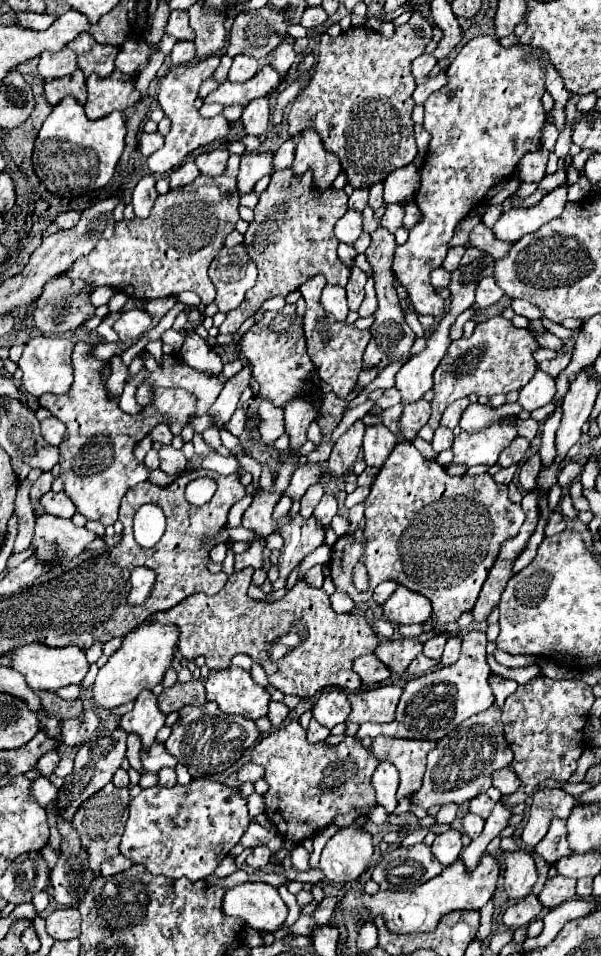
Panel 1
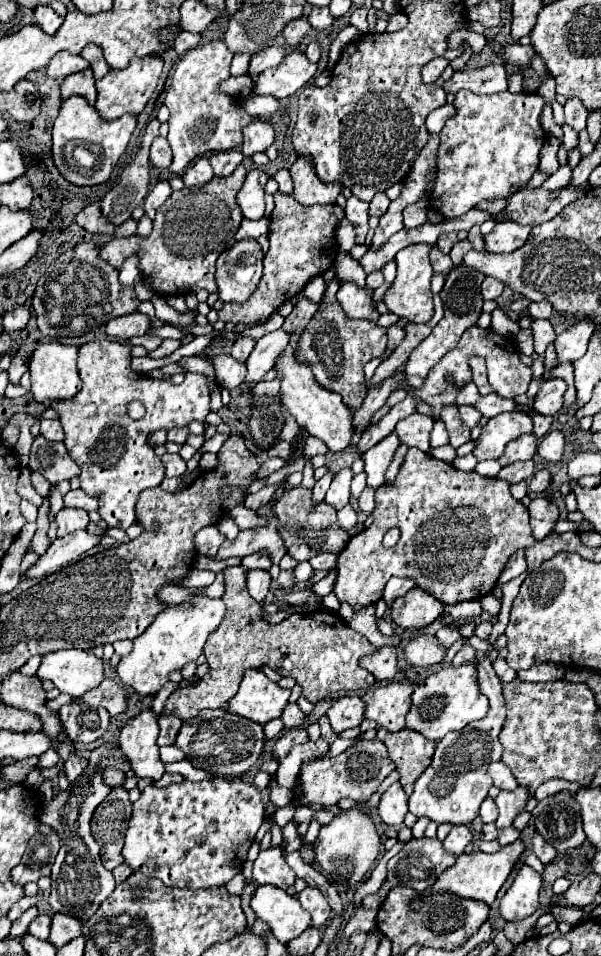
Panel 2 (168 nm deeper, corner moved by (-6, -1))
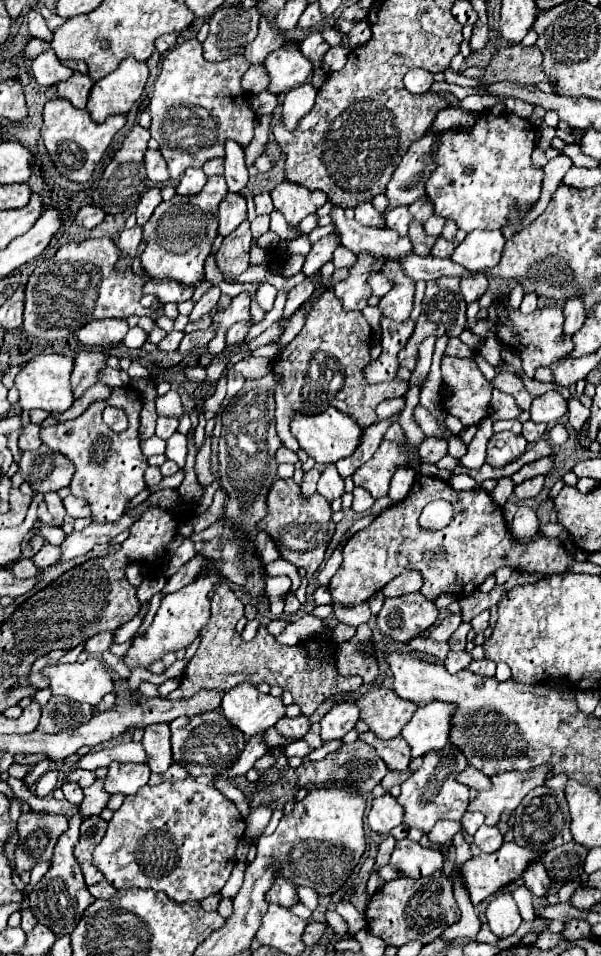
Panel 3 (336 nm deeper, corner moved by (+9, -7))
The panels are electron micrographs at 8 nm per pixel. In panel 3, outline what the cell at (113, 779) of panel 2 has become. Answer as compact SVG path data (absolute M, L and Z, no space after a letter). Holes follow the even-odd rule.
M75 770L75 772L71 772L69 776L67 776L67 780L73 780L73 782L77 782L81 788L87 788L87 786L91 786L93 782L95 782L95 772L91 772L91 770Z

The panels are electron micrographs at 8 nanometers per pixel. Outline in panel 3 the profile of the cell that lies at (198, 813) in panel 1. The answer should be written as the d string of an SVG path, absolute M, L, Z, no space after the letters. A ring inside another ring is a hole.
M185 778L181 782L159 786L145 786L133 796L125 796L123 806L109 820L109 828L101 844L93 850L93 864L115 888L153 888L163 890L175 902L203 900L211 894L219 894L225 886L237 858L235 848L245 834L245 820L227 796L209 788L203 780Z

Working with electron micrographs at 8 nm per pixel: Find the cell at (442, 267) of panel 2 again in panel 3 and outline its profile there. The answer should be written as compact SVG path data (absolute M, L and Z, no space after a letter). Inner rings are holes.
M339 206L331 210L331 218L341 234L341 244L355 254L369 252L373 256L387 258L405 258L413 254L413 244L409 236L397 236L397 232L389 228L361 226L357 220L347 220Z

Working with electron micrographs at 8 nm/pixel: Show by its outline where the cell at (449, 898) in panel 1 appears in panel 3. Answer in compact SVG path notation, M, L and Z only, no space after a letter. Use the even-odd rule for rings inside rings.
M505 842L497 852L493 854L479 854L475 858L469 858L467 862L463 864L457 864L453 866L453 878L461 878L467 892L469 892L469 898L471 898L471 904L477 906L481 900L489 898L493 892L497 892L501 886L509 884L511 880L515 880L517 876L523 874L525 866L539 860L543 854L541 852L533 852L533 850L527 850L527 848L521 848L519 844L515 842Z

